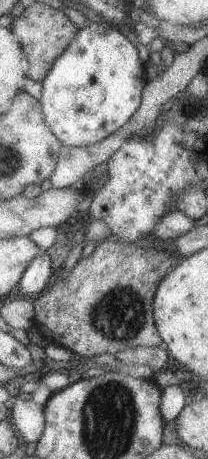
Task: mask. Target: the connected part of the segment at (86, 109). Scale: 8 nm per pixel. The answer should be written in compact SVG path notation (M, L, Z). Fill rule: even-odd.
M88 22L55 58L41 80L37 102L51 134L62 145L85 148L113 134L133 116L139 106L144 68L137 49L117 29Z

